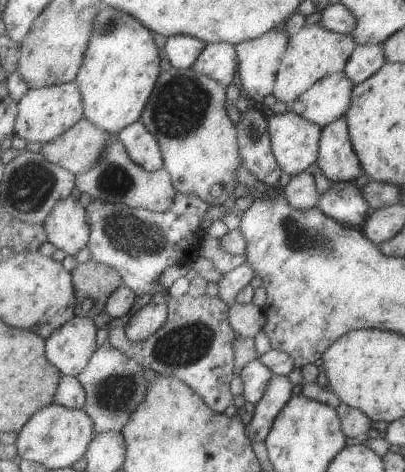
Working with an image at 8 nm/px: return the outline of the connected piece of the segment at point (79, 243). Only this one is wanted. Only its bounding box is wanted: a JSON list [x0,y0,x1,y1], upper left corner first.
[44,196,91,254]

